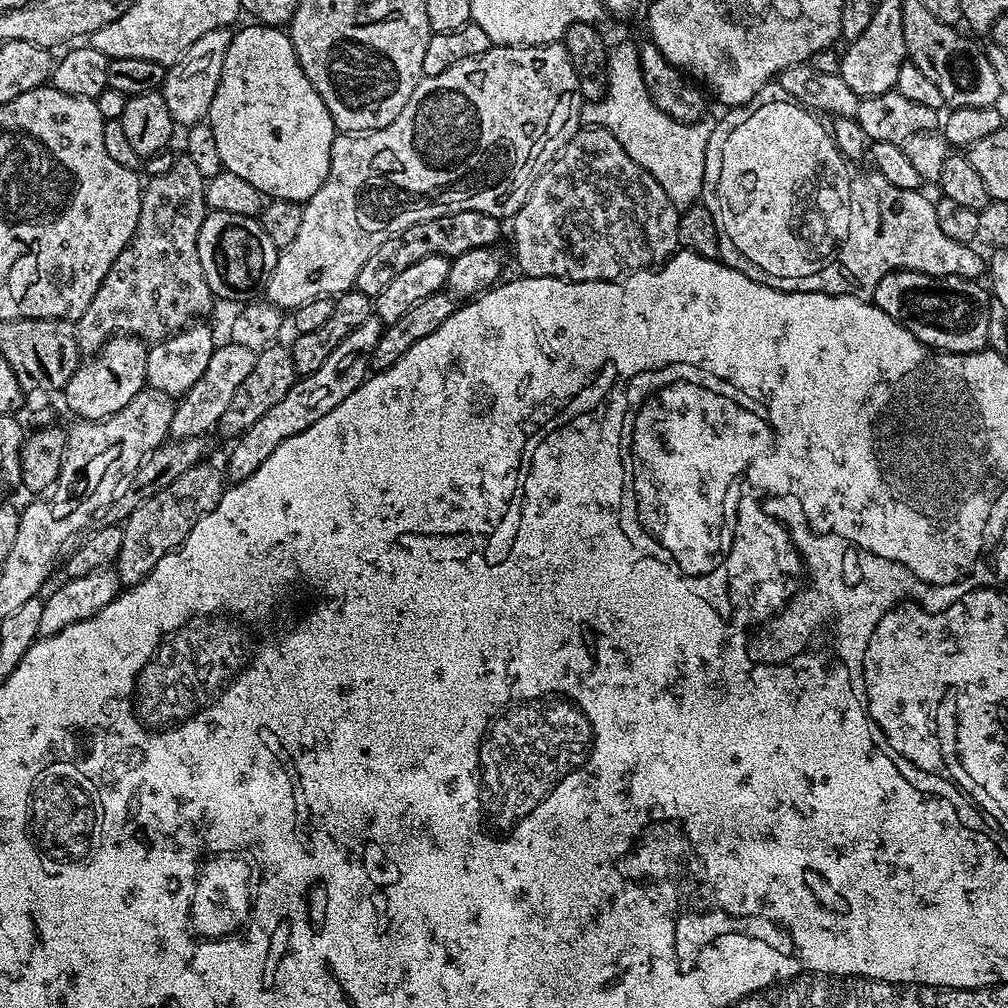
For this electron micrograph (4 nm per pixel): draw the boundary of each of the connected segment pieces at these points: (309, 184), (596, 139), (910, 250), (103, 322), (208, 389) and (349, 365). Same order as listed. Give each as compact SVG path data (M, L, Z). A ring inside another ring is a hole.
M259 22L249 25L233 35L226 50L222 78L218 78L218 90L214 90L214 102L210 102L206 122L214 130L214 142L218 142L218 154L227 171L246 178L265 197L306 202L322 186L330 170L330 150L338 129L318 90L306 78L291 35L276 26Z
M581 127L560 155L534 182L526 202L511 217L516 264L526 276L553 276L559 280L619 280L629 272L659 266L677 251L680 212L666 198L666 190L605 128Z
M920 190L884 191L876 206L874 221L863 218L848 229L851 235L844 249L842 266L824 268L820 276L808 276L796 284L796 292L825 292L831 296L859 296L870 294L888 272L921 272L931 276L957 276L963 280L980 280L986 272L986 260L975 252L972 244L954 242L938 227L934 215L935 203L927 200Z
M184 154L176 158L170 170L153 175L143 185L140 193L138 226L132 235L132 242L118 254L114 266L106 274L94 302L86 306L86 314L75 321L76 337L81 353L95 354L110 337L117 334L139 336L145 342L159 342L175 332L181 332L197 318L204 318L212 308L214 297L206 282L202 262L198 258L198 234L206 215L204 186L206 178L198 174L198 166Z
M231 342L221 343L214 350L210 362L206 366L206 371L202 373L202 378L190 386L190 390L185 396L179 397L176 409L170 422L169 437L172 440L182 438L194 438L195 436L207 437L208 431L215 429L219 425L222 414L230 406L230 398L234 398L234 390L242 386L246 374L250 374L250 369L254 367L256 353L246 346L238 346Z
M373 314L366 322L362 322L362 326L358 326L358 330L354 330L354 334L346 334L346 338L342 338L342 342L338 342L338 350L334 350L334 354L330 354L330 358L326 358L326 362L322 362L319 370L314 370L314 374L309 376L300 376L296 384L290 386L290 390L286 390L286 398L281 398L271 410L266 410L266 414L262 414L262 418L258 418L258 422L254 422L254 426L250 426L250 430L235 437L233 444L236 445L233 446L232 453L228 456L227 479L239 482L250 478L250 474L254 474L254 470L258 470L258 466L262 466L262 462L266 462L266 458L270 458L270 454L274 454L274 450L278 450L278 446L282 446L282 442L286 442L286 438L294 438L294 434L302 434L302 430L314 426L314 422L318 422L318 418L322 418L322 414L330 414L330 410L334 410L334 406L338 406L338 402L350 398L350 394L354 394L354 390L358 390L358 386L368 379L374 346L378 346L378 338L384 330L385 325L381 324L380 319Z

